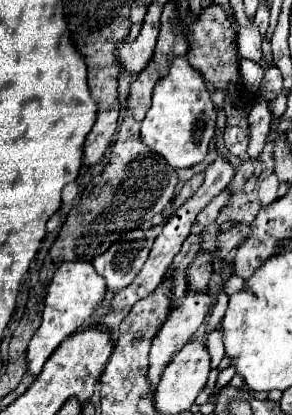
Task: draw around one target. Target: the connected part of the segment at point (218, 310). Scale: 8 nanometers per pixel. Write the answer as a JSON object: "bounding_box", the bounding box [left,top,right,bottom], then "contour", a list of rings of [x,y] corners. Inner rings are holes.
{"bounding_box":[207,287,227,335],"contour":[[[223,287],[217,291],[217,295],[215,295],[215,303],[213,303],[213,307],[211,307],[211,311],[209,311],[209,317],[207,317],[207,335],[221,323],[221,319],[223,319],[223,315],[225,315],[225,309],[227,309],[227,295],[225,295],[225,291],[223,291]]]}

